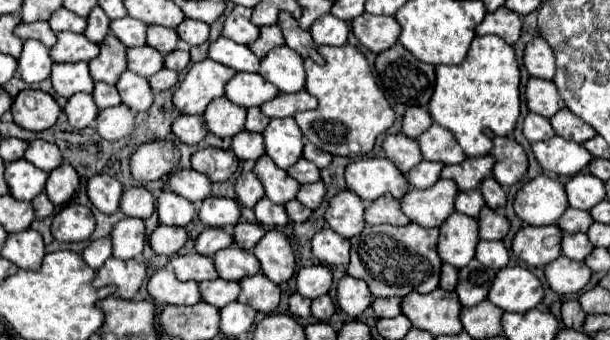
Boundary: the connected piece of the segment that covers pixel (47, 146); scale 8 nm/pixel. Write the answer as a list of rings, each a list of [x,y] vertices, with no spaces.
[[[31,140],[25,150],[25,158],[43,172],[51,172],[61,164],[61,152],[55,144],[45,140]]]

